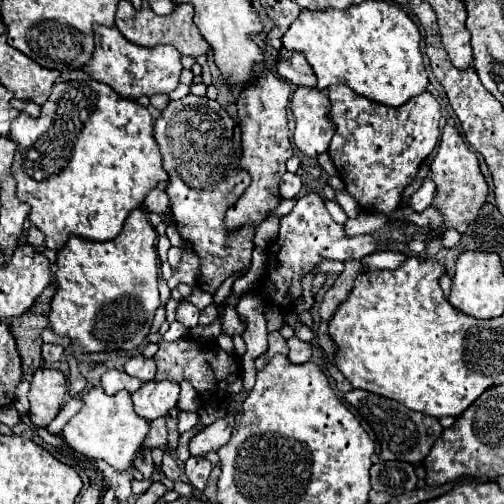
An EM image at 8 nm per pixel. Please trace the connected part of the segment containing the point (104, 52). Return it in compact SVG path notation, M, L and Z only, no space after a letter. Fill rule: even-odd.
M97 26L97 48L93 52L93 62L85 68L95 80L109 84L119 96L123 98L139 98L139 96L153 96L159 92L169 94L179 84L179 74L183 70L181 66L181 54L173 46L137 46L123 38L123 34L117 28Z

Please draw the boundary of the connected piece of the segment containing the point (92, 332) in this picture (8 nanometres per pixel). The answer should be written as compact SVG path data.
M133 210L119 236L107 242L89 242L71 236L57 252L57 290L51 300L49 324L55 334L69 336L75 352L133 350L149 334L159 302L157 232L143 210Z

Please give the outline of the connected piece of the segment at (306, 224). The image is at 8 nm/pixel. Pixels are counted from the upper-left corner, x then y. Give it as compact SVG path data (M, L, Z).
M316 192L300 197L291 214L281 220L277 240L267 248L267 280L275 284L275 298L269 298L279 308L289 310L291 302L301 296L301 278L315 268L319 260L363 260L369 254L385 250L385 242L377 244L373 236L345 236L343 226L327 212L325 201Z

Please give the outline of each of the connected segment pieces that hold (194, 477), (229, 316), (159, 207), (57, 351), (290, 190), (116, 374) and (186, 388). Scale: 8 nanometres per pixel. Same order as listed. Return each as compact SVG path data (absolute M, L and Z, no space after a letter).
M191 456L187 462L185 462L185 476L189 480L191 486L195 486L197 490L203 490L205 484L207 484L207 478L211 474L211 462L207 458L195 458Z
M229 296L227 298L227 308L223 312L223 332L227 332L229 336L233 334L241 334L243 332L243 324L235 312L235 304L237 304L237 296Z
M156 187L146 196L143 206L145 206L145 210L147 212L169 214L169 196L165 190L161 190L161 188Z
M43 344L43 360L47 362L57 362L63 354L63 346L59 344Z
M285 174L281 176L281 184L279 184L279 194L283 198L295 198L301 190L301 178L297 174Z
M107 370L103 374L103 378L101 378L101 388L105 392L109 392L109 394L117 394L121 388L133 394L133 392L137 392L141 388L141 384L143 384L141 380L131 378L125 372L121 372L121 370Z
M181 382L181 398L179 398L177 408L179 408L179 412L197 412L201 408L199 396L191 384Z

